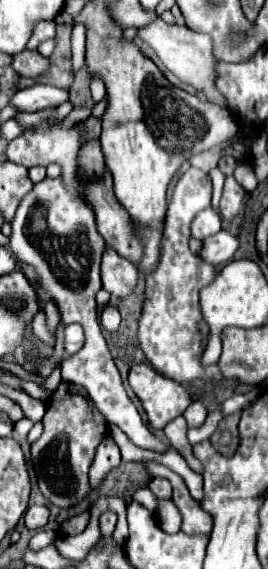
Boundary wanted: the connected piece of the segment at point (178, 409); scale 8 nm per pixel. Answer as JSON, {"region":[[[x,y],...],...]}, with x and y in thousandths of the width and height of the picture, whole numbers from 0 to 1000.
{"region":[[[496,638],[474,670],[519,698],[571,754],[608,754],[631,740],[683,729],[713,708],[713,698],[675,673],[593,659],[549,638]]]}

